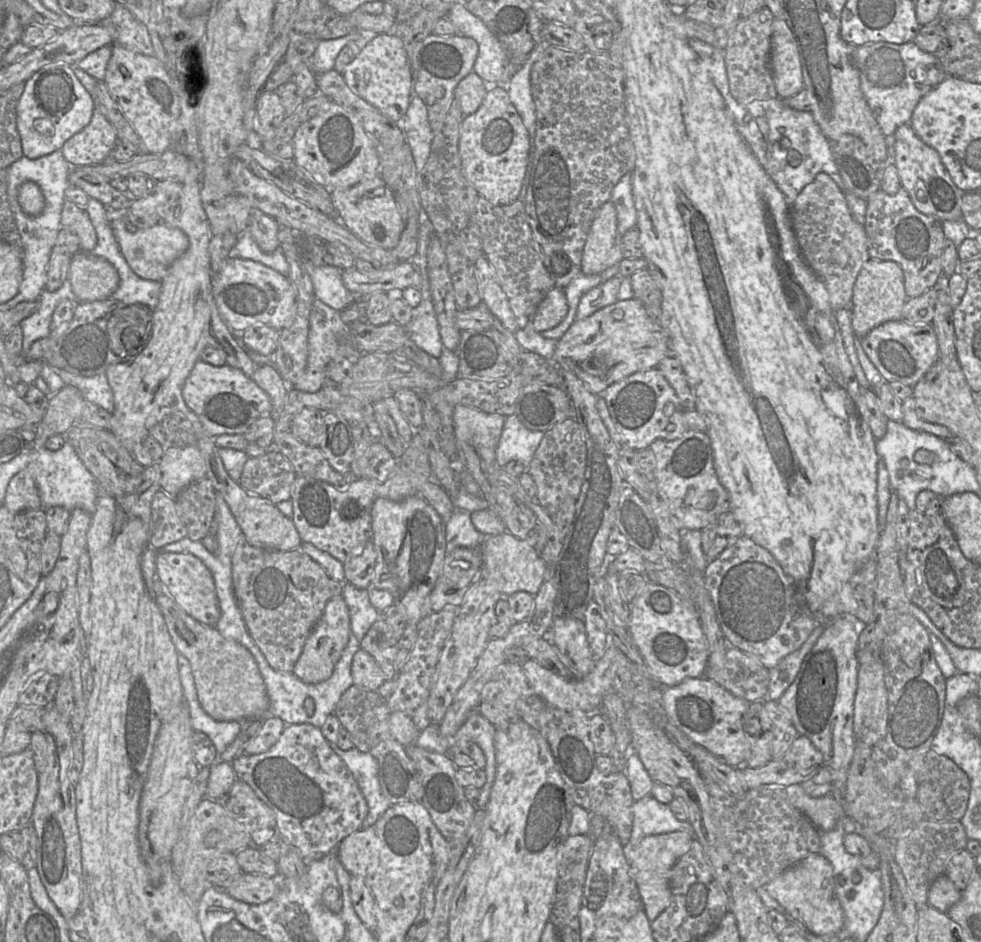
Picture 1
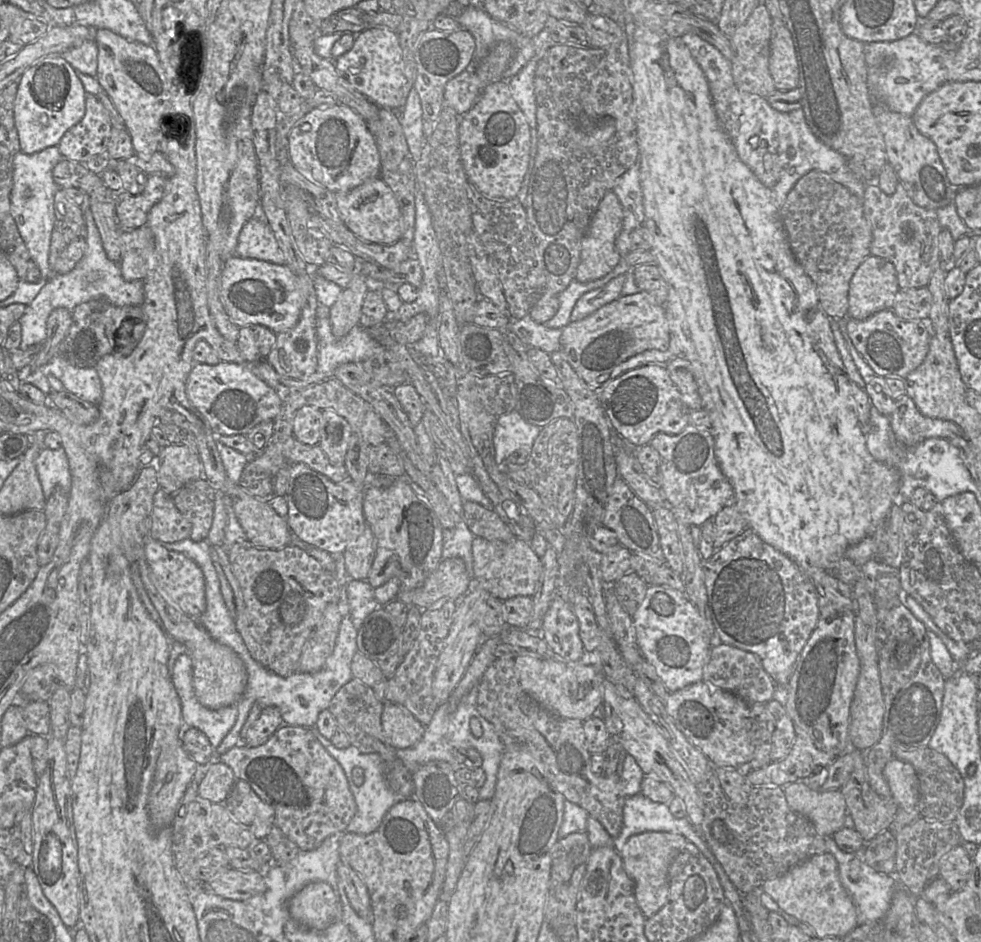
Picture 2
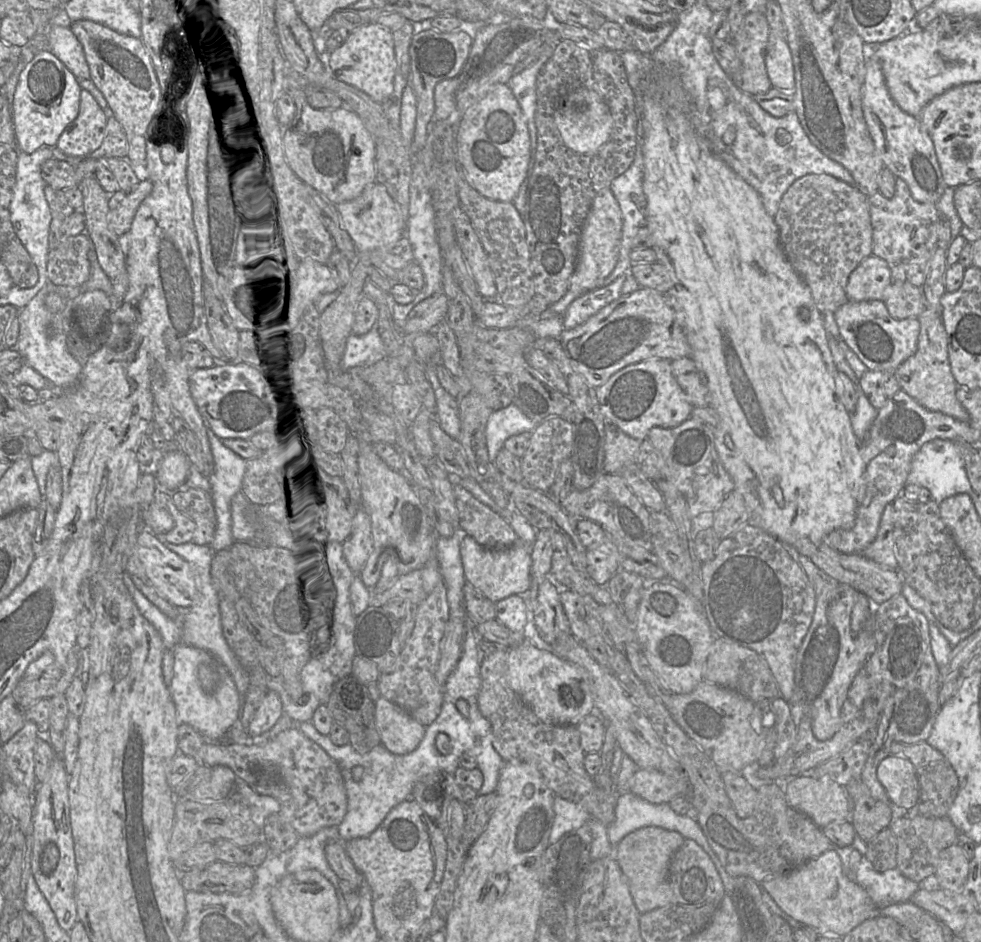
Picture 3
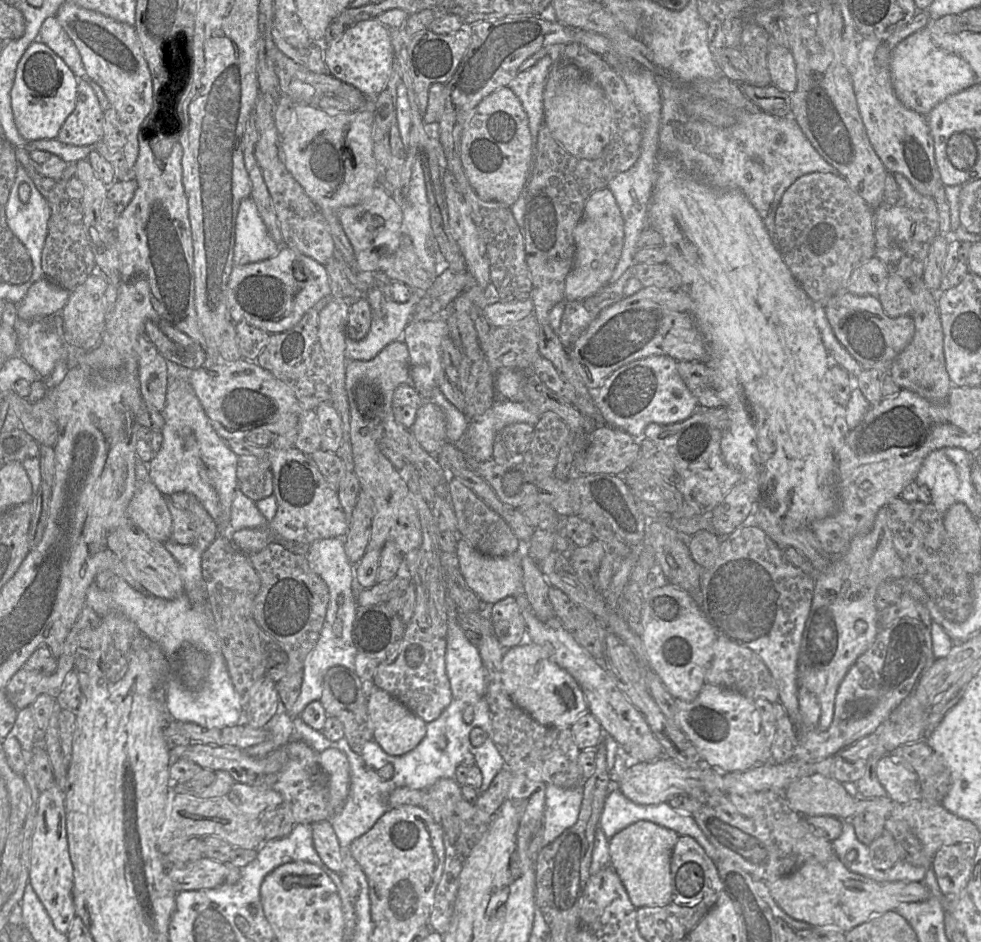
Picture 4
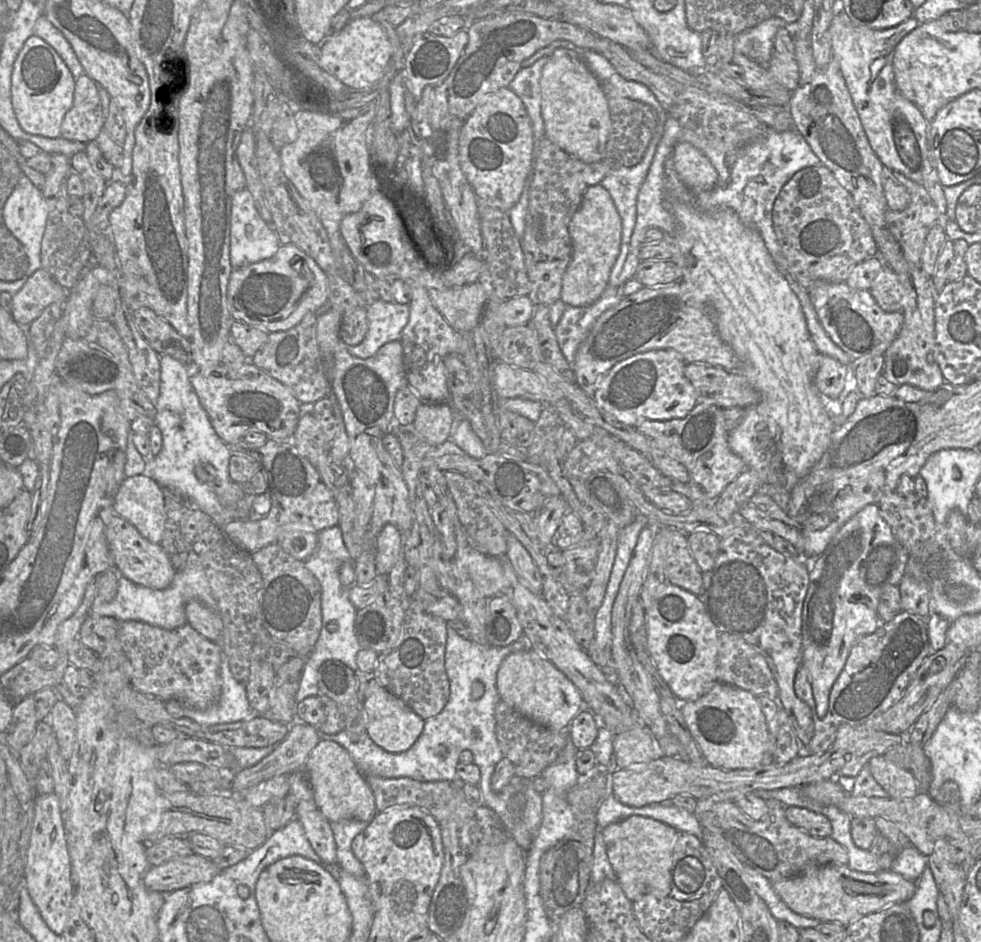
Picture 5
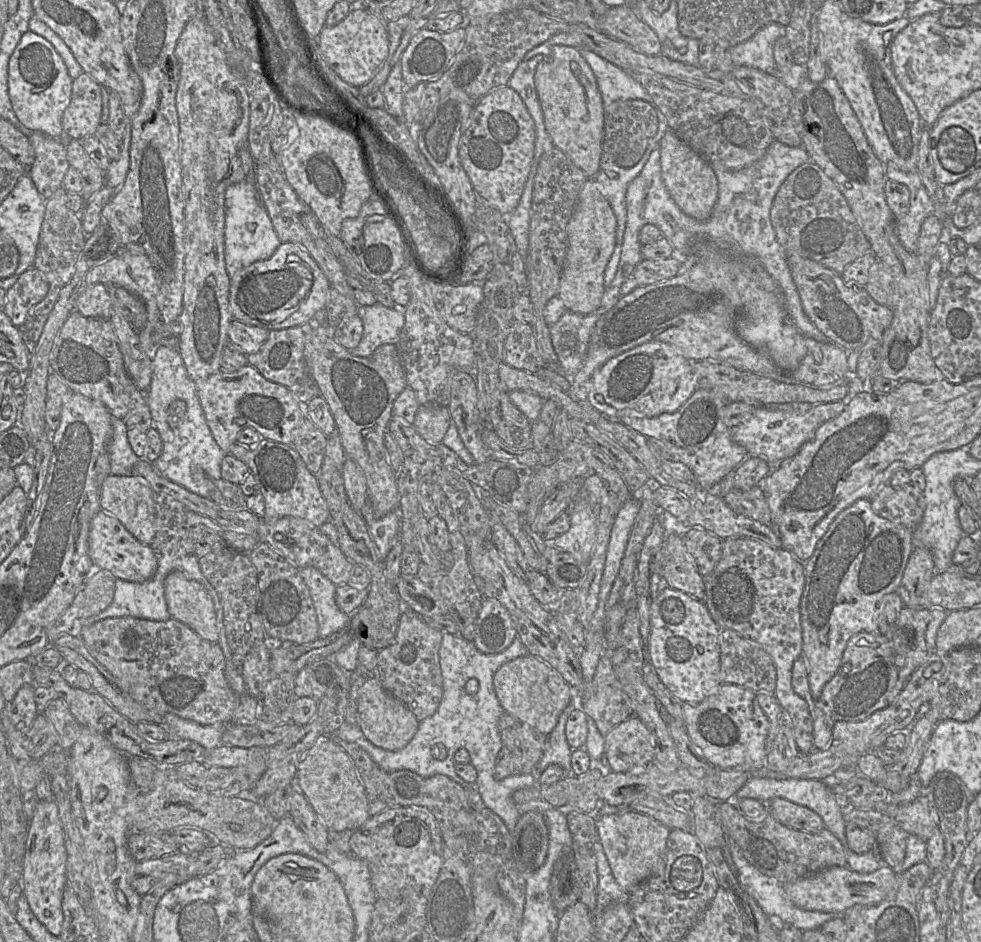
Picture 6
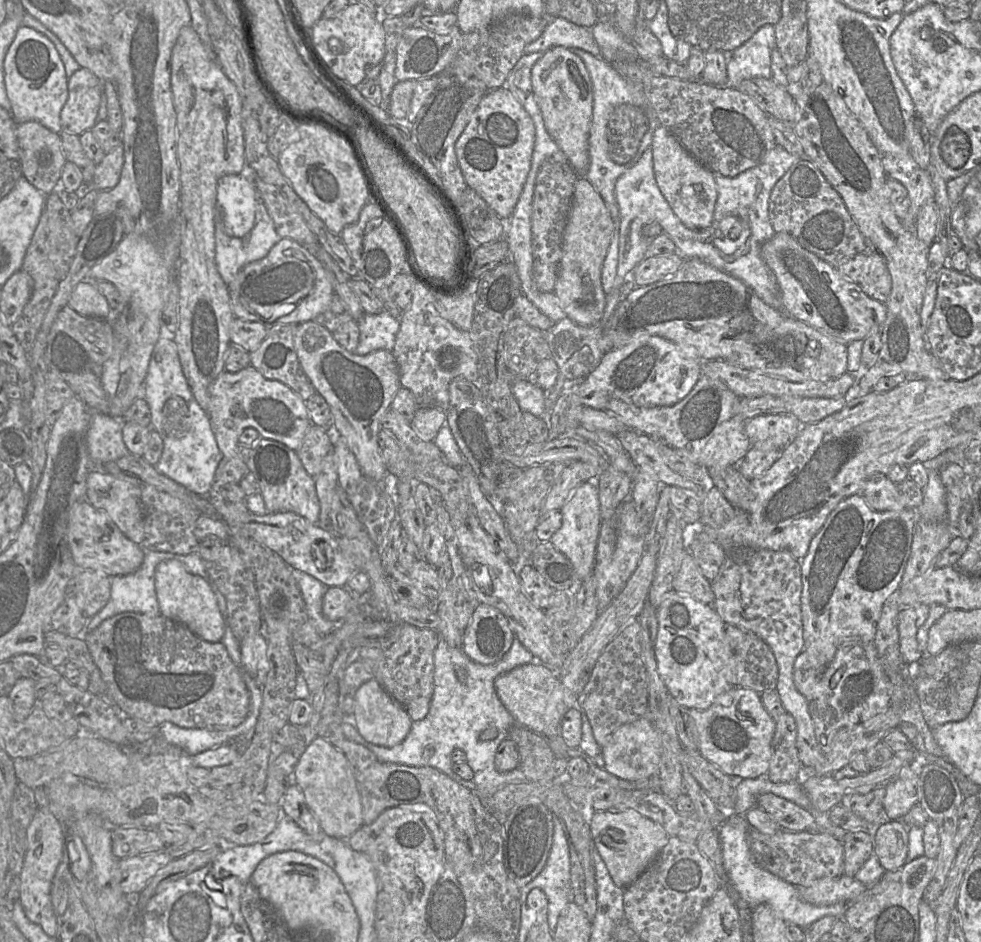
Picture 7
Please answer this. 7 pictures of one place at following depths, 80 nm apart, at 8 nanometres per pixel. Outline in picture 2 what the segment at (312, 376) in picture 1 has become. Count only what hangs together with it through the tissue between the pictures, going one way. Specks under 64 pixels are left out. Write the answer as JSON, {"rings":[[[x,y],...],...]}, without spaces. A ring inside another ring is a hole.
{"rings":[[[318,303],[316,317],[317,371],[320,382],[333,377],[335,369],[340,364],[360,363],[386,350],[386,347],[374,340],[360,325],[352,328],[343,338],[336,338],[331,330],[330,309],[327,306]]]}

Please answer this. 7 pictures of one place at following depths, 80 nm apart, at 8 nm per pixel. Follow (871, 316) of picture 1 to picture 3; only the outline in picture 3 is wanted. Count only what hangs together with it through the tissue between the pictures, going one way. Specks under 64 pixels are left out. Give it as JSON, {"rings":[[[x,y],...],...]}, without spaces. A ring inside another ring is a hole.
{"rings":[[[874,255],[868,256],[854,269],[849,276],[846,288],[848,301],[883,301],[884,292],[891,283],[891,271],[887,262]]]}

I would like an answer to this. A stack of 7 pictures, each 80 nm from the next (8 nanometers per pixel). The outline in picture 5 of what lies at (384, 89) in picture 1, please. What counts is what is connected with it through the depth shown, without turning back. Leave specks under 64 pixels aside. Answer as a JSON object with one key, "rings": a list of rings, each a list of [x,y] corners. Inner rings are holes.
{"rings":[[[372,17],[351,19],[338,34],[325,38],[320,46],[320,67],[352,90],[371,88],[378,84],[387,72],[391,58],[389,40]]]}

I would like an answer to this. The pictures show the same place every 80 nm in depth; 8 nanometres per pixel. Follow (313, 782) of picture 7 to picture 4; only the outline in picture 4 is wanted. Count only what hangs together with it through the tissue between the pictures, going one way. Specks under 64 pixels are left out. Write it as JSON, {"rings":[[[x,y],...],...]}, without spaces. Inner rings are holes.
{"rings":[[[337,748],[318,754],[318,762],[328,778],[330,808],[334,814],[346,800],[350,788],[350,768],[346,755]]]}

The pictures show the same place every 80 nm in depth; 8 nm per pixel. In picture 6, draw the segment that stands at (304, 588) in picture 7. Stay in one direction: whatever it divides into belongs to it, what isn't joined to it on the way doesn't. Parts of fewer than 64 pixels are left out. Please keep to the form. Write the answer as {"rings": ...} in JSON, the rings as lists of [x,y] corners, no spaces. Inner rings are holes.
{"rings":[[[315,567],[300,569],[300,575],[309,589],[316,610],[319,637],[330,636],[347,627],[351,615],[342,612],[336,604],[337,586]]]}

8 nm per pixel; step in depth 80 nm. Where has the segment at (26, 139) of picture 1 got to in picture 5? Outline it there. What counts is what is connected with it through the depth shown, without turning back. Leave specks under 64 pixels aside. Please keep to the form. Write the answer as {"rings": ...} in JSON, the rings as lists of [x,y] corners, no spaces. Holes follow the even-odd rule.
{"rings":[[[33,34],[24,43],[13,66],[11,100],[20,127],[29,134],[59,138],[65,114],[73,104],[75,78],[57,52]]]}

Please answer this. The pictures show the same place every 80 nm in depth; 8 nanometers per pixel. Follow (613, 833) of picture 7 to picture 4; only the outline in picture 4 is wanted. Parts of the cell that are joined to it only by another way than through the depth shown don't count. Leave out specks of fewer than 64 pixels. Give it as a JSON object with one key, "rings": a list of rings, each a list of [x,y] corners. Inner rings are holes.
{"rings":[[[640,820],[609,839],[610,866],[618,874],[637,909],[662,907],[669,903],[672,895],[671,858],[679,836],[674,830]]]}

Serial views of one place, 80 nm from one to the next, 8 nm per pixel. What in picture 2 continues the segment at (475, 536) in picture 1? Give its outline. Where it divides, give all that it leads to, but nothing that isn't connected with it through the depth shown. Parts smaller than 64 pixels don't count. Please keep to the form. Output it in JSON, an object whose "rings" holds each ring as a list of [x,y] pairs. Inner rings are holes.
{"rings":[[[460,515],[460,521],[457,522],[454,528],[442,530],[442,559],[449,558],[461,558],[466,565],[466,570],[468,574],[473,578],[473,557],[472,557],[472,542],[474,539],[473,533],[469,530],[467,524],[464,520],[462,520],[462,516]]]}

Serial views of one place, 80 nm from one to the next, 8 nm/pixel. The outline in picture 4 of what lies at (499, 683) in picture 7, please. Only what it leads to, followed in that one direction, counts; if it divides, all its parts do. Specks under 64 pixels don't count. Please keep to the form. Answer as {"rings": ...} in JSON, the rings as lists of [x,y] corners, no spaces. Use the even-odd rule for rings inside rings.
{"rings":[[[519,644],[506,650],[502,660],[502,686],[511,700],[534,720],[547,727],[570,728],[588,711],[585,695],[576,680],[552,662],[539,645]]]}

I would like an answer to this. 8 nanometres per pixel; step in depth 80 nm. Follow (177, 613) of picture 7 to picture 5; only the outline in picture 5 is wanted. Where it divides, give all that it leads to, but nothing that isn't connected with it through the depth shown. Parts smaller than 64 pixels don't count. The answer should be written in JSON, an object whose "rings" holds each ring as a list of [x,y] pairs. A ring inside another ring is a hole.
{"rings":[[[191,600],[185,606],[187,623],[209,641],[221,638],[221,619],[198,600]]]}

